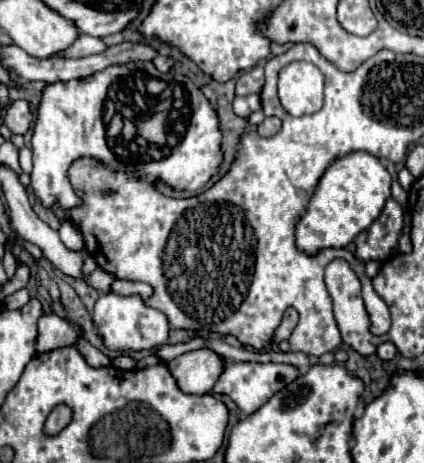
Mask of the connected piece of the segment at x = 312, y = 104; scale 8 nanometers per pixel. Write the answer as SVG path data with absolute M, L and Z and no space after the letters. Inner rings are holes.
M289 63L278 75L278 97L291 115L311 115L323 103L323 75L311 63Z

